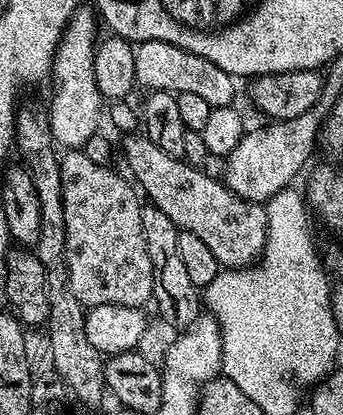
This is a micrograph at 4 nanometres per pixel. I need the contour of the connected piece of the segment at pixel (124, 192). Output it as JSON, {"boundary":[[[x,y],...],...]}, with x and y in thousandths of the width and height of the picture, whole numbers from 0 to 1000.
{"boundary":[[[245,364],[190,366],[175,410],[204,701],[251,740],[429,737],[443,725],[449,663],[443,627],[426,614],[426,576],[414,576],[414,484],[399,458],[370,424],[347,427],[327,402],[289,398]]]}

